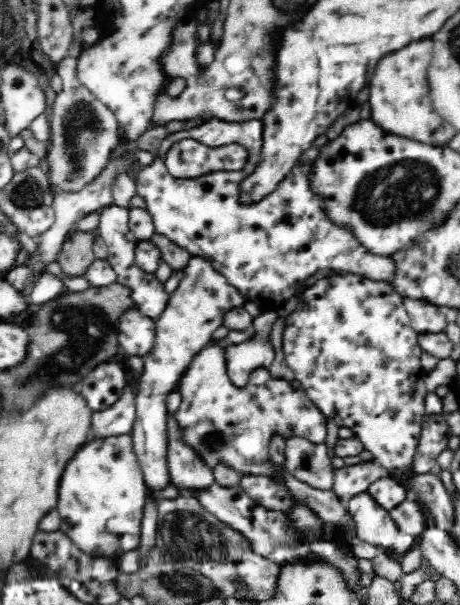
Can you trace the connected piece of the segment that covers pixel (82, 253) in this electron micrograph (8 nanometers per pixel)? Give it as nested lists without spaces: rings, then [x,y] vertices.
[[[72,230],[57,257],[61,270],[70,277],[82,276],[94,260],[94,234],[88,230]]]

